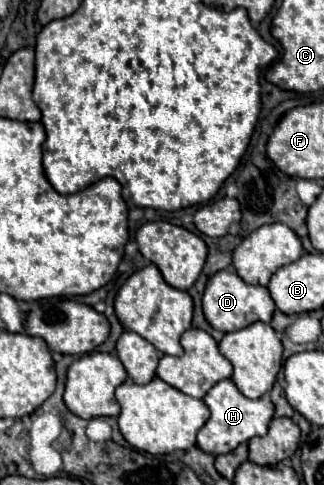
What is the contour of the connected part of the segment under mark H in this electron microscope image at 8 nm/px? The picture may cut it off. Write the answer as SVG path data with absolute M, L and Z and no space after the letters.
M224 379L216 383L204 397L204 403L210 409L210 419L198 431L198 447L212 455L222 455L234 451L240 443L250 441L252 437L264 435L268 431L268 423L274 417L274 405L270 399L248 399L244 397L232 379Z

